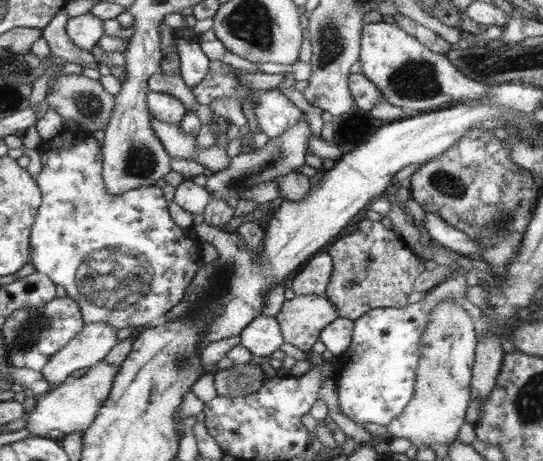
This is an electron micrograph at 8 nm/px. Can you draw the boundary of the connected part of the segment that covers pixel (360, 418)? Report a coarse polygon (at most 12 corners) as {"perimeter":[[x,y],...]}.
{"perimeter":[[464,274],[355,320],[337,357],[340,411],[387,426],[414,395],[429,313],[482,316]]}

